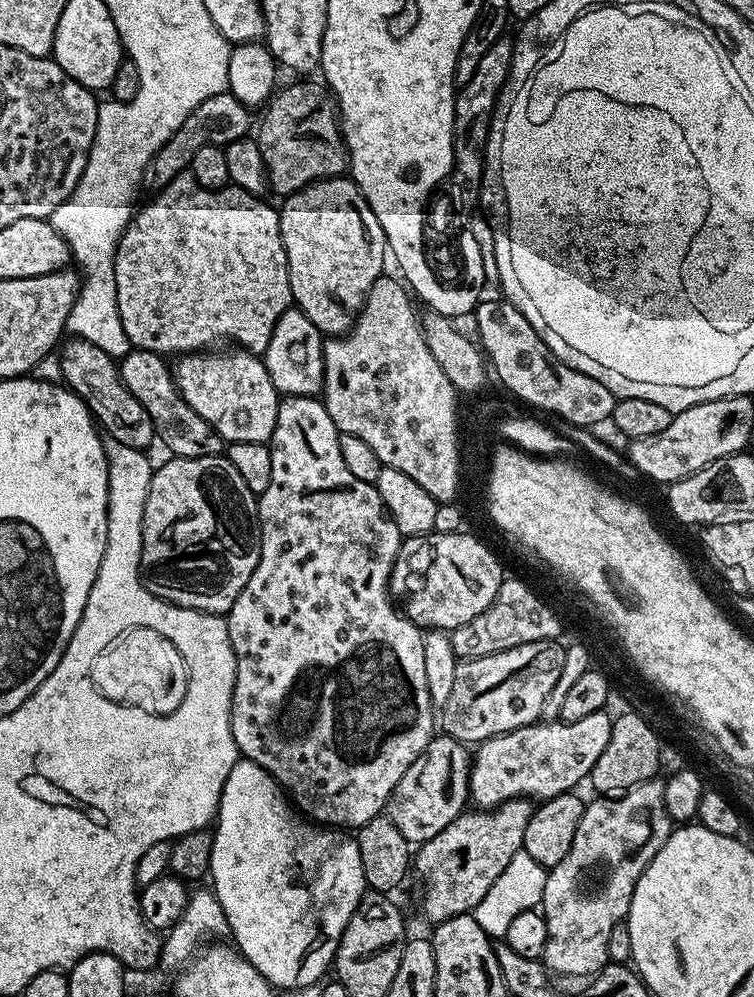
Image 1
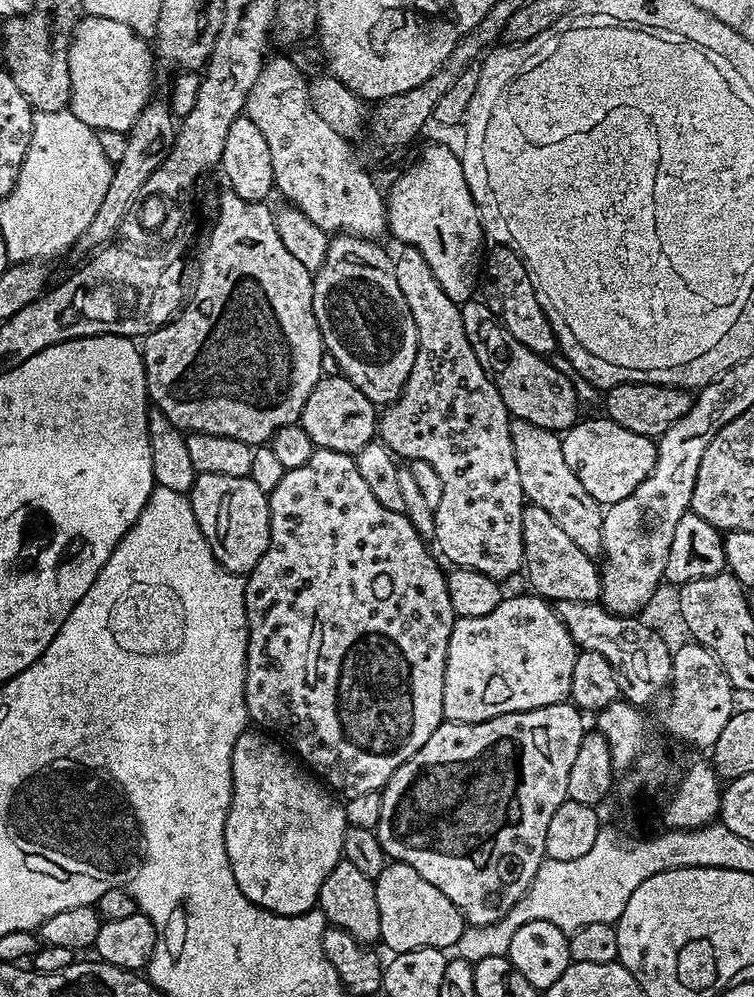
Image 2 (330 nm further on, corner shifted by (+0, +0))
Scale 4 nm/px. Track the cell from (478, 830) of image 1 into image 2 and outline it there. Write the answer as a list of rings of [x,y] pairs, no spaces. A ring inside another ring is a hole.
[[[399,862],[385,863],[382,874],[374,877],[376,897],[378,898],[378,918],[380,919],[380,940],[389,948],[389,953],[399,954],[418,950],[419,948],[439,948],[450,950],[456,948],[458,938],[462,938],[466,921],[464,916],[438,890],[430,886],[414,866]]]

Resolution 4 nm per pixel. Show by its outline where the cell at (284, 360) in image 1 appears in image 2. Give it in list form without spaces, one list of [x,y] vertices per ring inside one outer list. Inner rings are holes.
[[[333,374],[333,376],[325,375],[316,383],[314,390],[310,390],[310,396],[306,398],[306,406],[302,410],[298,423],[306,430],[306,434],[310,434],[310,442],[316,448],[355,454],[358,450],[362,450],[362,446],[369,444],[377,435],[377,419],[377,405],[369,402],[366,394],[362,394],[362,390],[358,390],[358,386],[350,383],[345,376]]]

